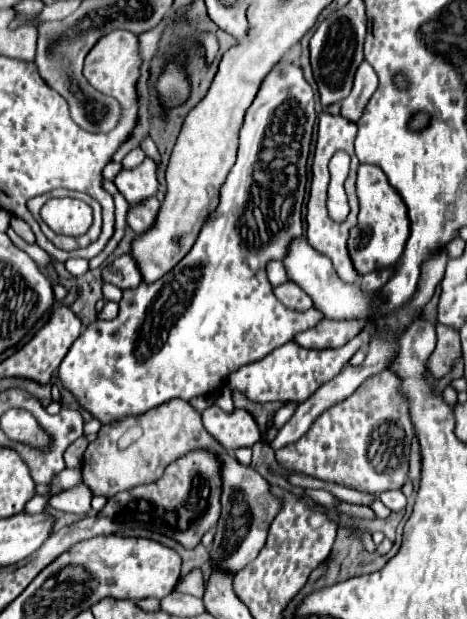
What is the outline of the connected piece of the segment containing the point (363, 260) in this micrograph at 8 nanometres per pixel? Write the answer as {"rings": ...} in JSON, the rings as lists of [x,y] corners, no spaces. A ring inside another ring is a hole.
{"rings":[[[378,165],[358,167],[356,195],[360,201],[358,227],[350,231],[348,247],[354,259],[354,267],[358,269],[360,275],[366,275],[374,269],[390,267],[402,257],[408,235],[410,235],[410,219],[408,219],[408,209],[402,197],[398,195],[398,191],[394,191],[394,187],[390,187],[384,171]]]}

